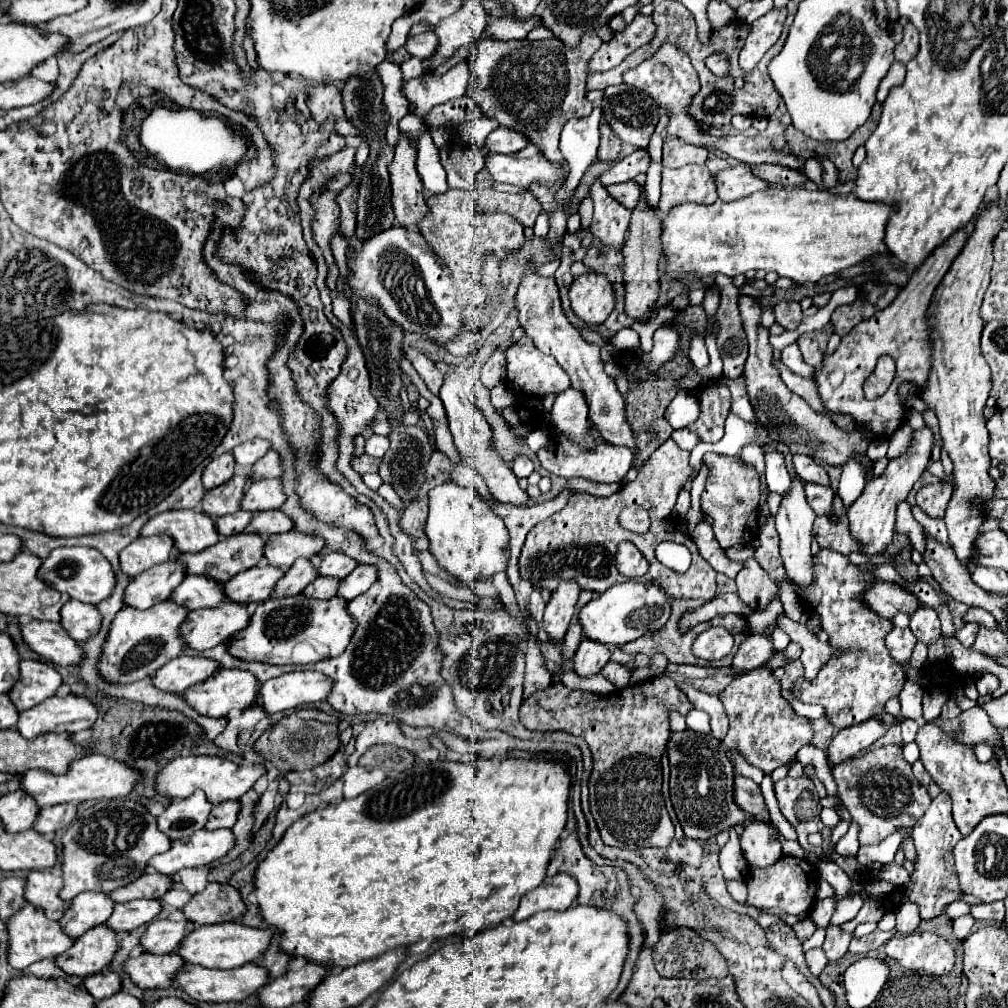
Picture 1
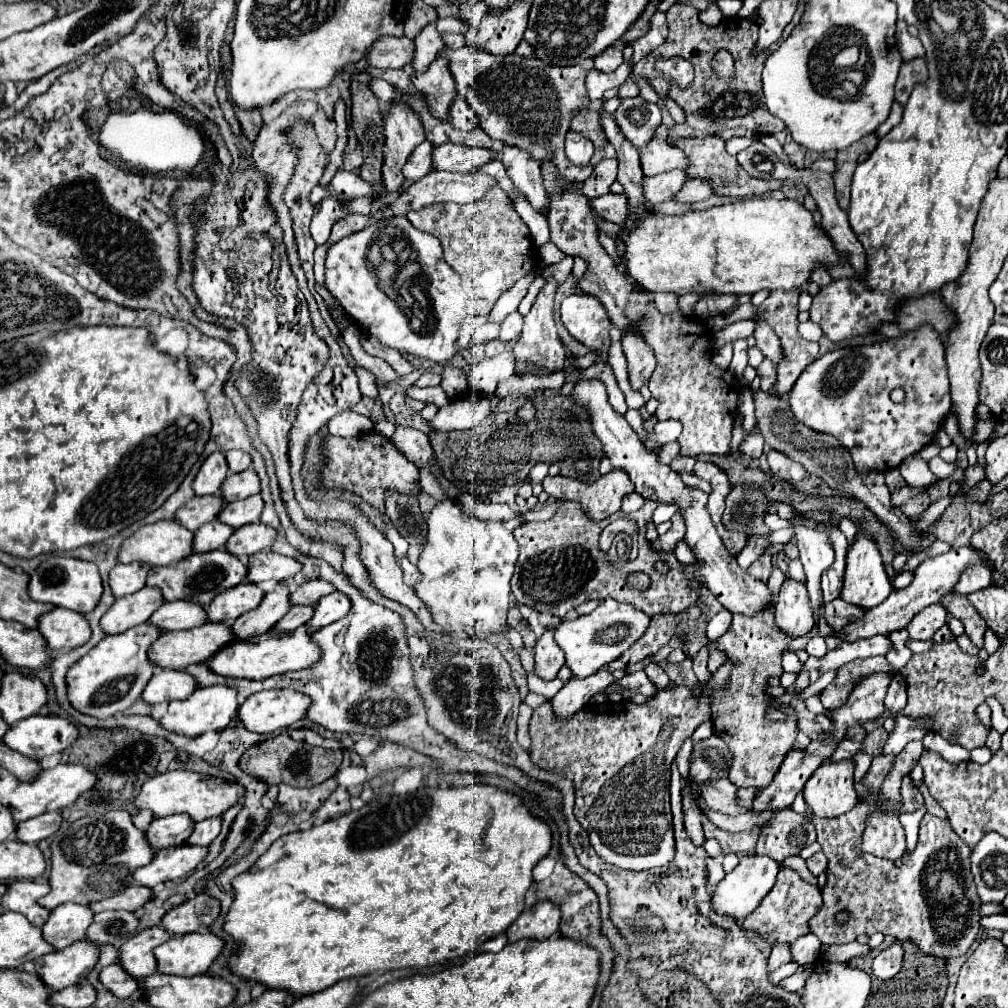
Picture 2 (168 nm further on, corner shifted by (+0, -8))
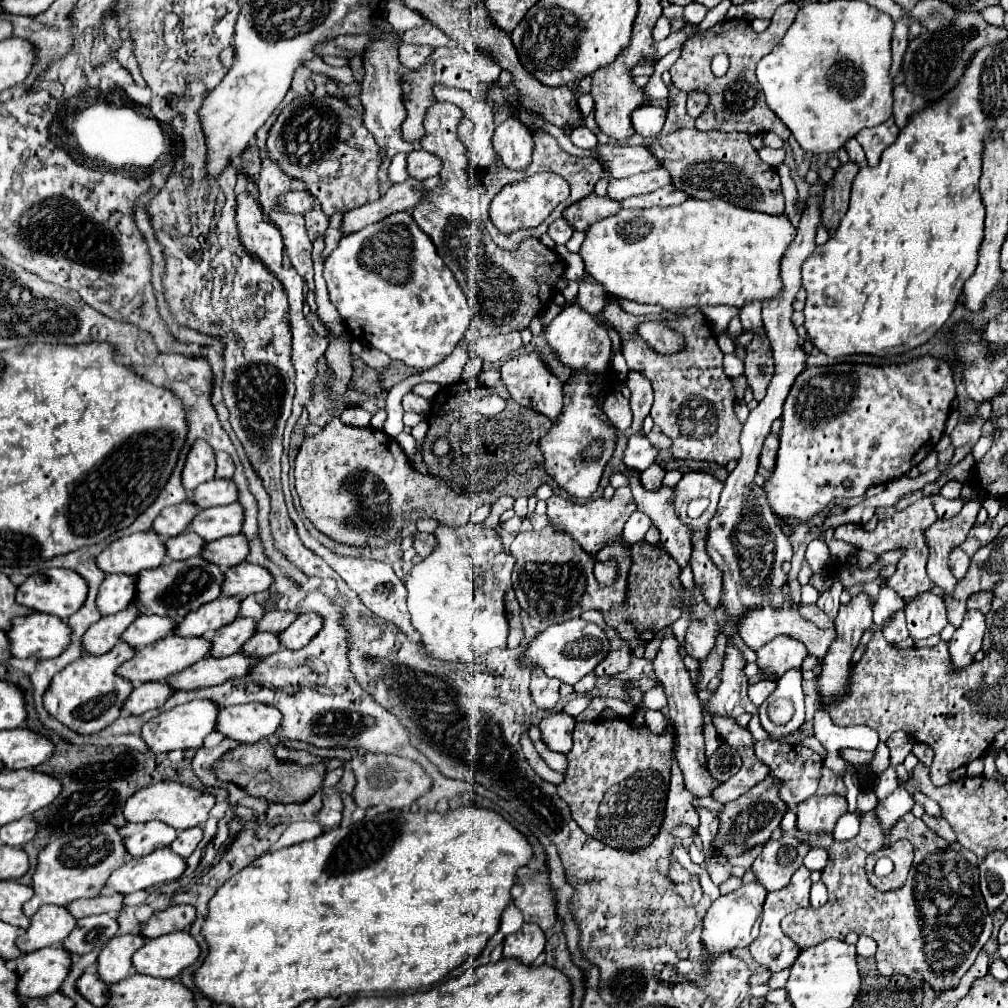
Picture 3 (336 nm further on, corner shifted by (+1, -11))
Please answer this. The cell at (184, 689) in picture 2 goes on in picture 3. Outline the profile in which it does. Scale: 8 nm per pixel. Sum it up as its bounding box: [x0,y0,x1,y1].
[124,682,174,714]

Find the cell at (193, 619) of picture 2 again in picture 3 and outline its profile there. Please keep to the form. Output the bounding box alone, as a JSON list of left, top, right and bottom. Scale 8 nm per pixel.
[122,614,178,648]

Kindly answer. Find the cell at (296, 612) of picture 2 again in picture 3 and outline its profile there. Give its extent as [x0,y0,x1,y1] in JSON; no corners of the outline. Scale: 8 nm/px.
[242,632,280,658]

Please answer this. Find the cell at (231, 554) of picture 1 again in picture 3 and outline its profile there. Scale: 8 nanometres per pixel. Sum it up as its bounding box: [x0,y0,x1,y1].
[136,556,224,622]

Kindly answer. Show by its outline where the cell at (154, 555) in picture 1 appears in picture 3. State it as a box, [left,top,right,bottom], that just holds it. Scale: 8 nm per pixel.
[98,574,136,616]

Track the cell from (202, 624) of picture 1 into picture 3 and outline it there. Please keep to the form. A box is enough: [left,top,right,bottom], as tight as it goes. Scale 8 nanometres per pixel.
[118,634,212,682]

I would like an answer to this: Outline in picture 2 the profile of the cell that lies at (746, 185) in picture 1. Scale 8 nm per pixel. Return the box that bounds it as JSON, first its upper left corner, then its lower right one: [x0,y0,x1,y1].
[675,179,713,203]

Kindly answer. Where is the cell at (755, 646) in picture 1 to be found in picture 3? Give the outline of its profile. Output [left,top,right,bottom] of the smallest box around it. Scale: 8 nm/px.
[556,718,676,852]

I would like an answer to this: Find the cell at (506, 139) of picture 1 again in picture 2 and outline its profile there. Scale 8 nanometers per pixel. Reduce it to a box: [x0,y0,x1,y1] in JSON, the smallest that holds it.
[431,143,497,173]

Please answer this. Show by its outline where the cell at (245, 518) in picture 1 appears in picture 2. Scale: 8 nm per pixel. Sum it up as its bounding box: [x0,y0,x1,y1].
[193,521,235,553]

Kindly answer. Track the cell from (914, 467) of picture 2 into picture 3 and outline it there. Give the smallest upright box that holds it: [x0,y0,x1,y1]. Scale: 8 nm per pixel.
[972,436,992,462]

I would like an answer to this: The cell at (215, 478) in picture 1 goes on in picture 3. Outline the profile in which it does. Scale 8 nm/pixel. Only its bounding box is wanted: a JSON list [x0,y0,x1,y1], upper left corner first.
[182,440,216,494]

